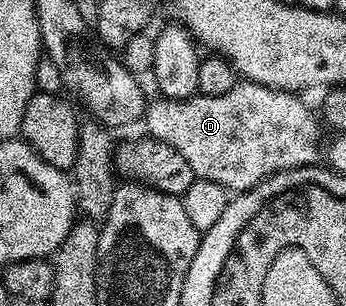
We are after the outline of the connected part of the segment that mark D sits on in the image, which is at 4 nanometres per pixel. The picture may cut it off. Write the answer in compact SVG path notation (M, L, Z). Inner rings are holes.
M237 82L229 94L198 95L188 100L152 99L146 105L145 123L151 131L150 139L173 146L193 166L198 179L217 182L238 194L256 188L268 176L320 163L321 124L316 113L299 99L293 92Z

